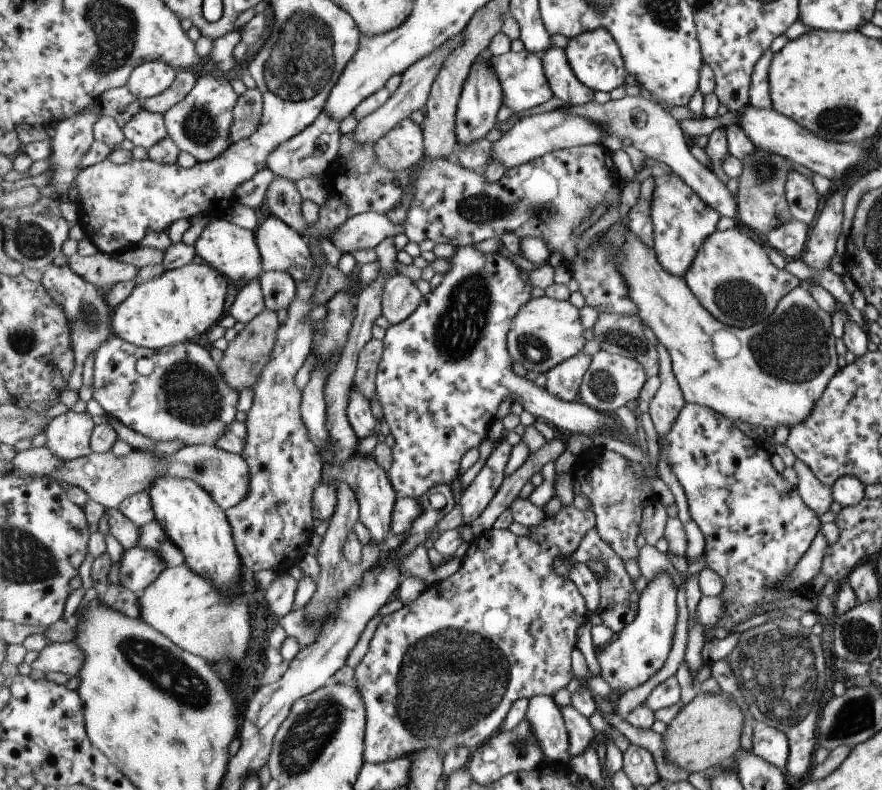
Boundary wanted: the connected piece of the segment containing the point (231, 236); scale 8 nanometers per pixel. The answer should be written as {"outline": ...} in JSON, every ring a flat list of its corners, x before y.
{"outline":[[221,214,204,228,195,243,197,255,204,263,215,266,220,274,225,274,235,284,257,282,264,273,264,259,256,240,256,232,231,223]]}

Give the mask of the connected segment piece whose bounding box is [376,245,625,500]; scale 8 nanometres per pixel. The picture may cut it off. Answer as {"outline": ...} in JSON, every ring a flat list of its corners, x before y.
{"outline":[[470,245,470,246,457,246,457,252,451,256,451,266,449,267,449,270,443,274,443,280,435,290,431,290,428,294,425,294,423,296,423,299,421,300,421,304,419,304,419,308,417,308,417,311,408,319,405,320,405,322,401,322,401,324,397,324,394,327,390,327,386,330,386,338,384,339,384,358,382,359,382,362,380,364,380,373,377,376,376,379,376,390,377,395,379,396,379,402,381,402,381,406,383,406,383,414,384,414,384,420,387,422,390,433,393,435,394,439,396,440,396,443,394,444,394,447,392,448,392,467,388,471,389,479,392,480,392,486,393,489,396,490,396,496,398,499,401,499,402,497,406,498,415,498,417,500,420,500,422,497,425,497,425,494,432,493,433,486,443,486,444,484,447,484,447,482,453,482,456,478,458,478,461,473,459,473,459,470,461,470,461,458,465,456,465,452,468,450,471,450,471,448,478,448,481,442,483,440,487,440,487,434,489,434,489,428,491,428,491,424,493,424,493,421,496,420,495,416,497,416,497,410,499,410,499,406,501,406,501,402,505,400,506,398,511,399,511,403,513,402,519,402,523,408,525,408,525,411,529,412,533,417,537,419,542,419,546,423,550,423,553,425,557,430,561,430,563,433,569,434,581,434,581,435,587,435,590,438,593,435,606,435,608,434,611,437,618,436,621,432,621,428,625,427,622,425,621,420,620,424,617,424,615,420,605,412,600,412,599,410,596,410,595,408,592,408,591,406,588,406,587,404,584,404,582,401,567,401,567,400,561,400,561,398,557,398,556,395,551,394,549,390,547,390,546,387,539,387,535,382,531,382,531,380,527,380,527,378,524,378,523,376,519,376,517,372,513,372,513,358,512,355,509,353,509,340,508,336,512,332,513,328,513,322,516,321,517,314,520,314,520,312,529,304,529,302,532,301,531,299,531,290,533,290,533,286,531,285,531,280,529,280,529,274,523,272,520,268,515,266,511,260,508,260,507,258,504,258,501,256,500,252,491,252,491,254,486,254,484,251,481,251,480,248,477,245]]}

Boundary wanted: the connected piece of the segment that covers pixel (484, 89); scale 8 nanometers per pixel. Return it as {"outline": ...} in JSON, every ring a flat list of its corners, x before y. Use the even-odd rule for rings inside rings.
{"outline":[[489,47,475,60,471,74,467,78,464,90,458,105,456,134,458,144,477,144,477,140,485,139,491,130,497,127,497,114,503,106,503,88,491,62,493,52]]}

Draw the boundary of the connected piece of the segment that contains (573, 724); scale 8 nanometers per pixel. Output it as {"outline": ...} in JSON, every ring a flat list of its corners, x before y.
{"outline":[[563,706,561,712,569,732,569,754,571,758,577,758,595,744,595,730,575,706]]}

